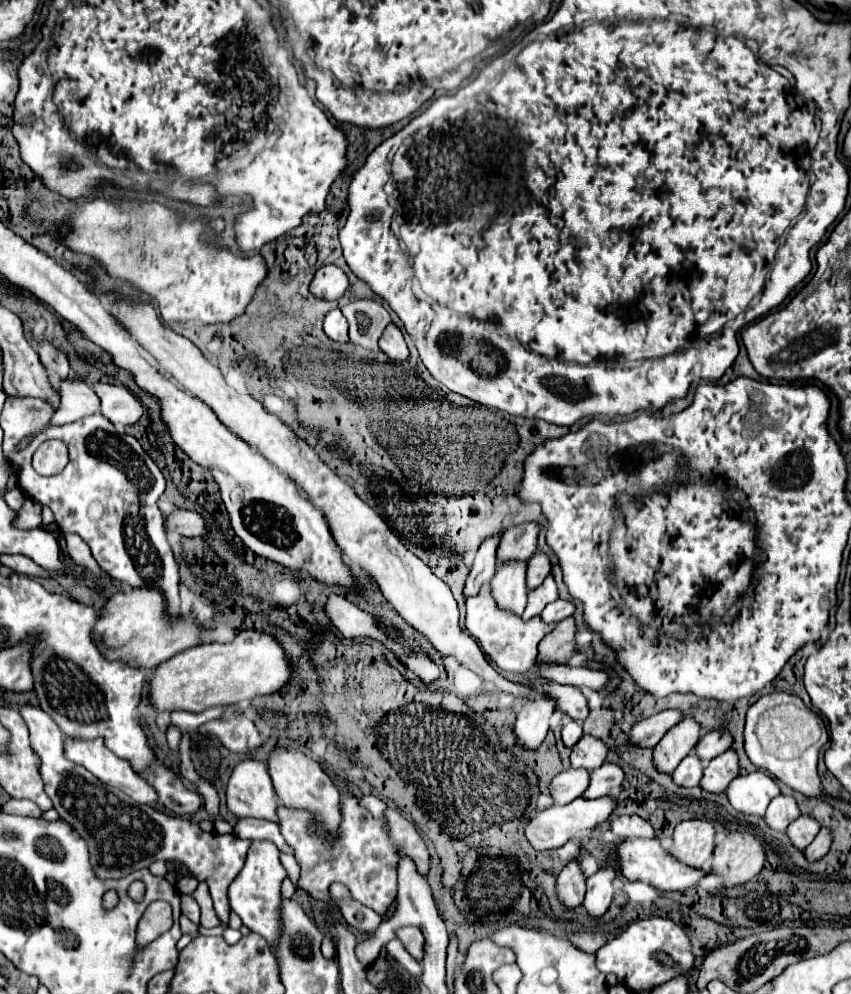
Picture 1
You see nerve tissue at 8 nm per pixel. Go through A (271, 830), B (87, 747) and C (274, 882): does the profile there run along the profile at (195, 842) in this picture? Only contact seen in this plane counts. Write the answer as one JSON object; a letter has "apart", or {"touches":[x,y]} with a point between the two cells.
{"A":{"touches":[240,838]},"B":{"touches":[99,779]},"C":{"touches":[236,876]}}

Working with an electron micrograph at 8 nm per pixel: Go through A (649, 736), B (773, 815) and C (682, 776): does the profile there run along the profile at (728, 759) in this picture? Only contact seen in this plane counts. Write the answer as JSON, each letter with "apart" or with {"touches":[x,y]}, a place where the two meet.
{"A":"apart","B":"apart","C":{"touches":[702,774]}}

